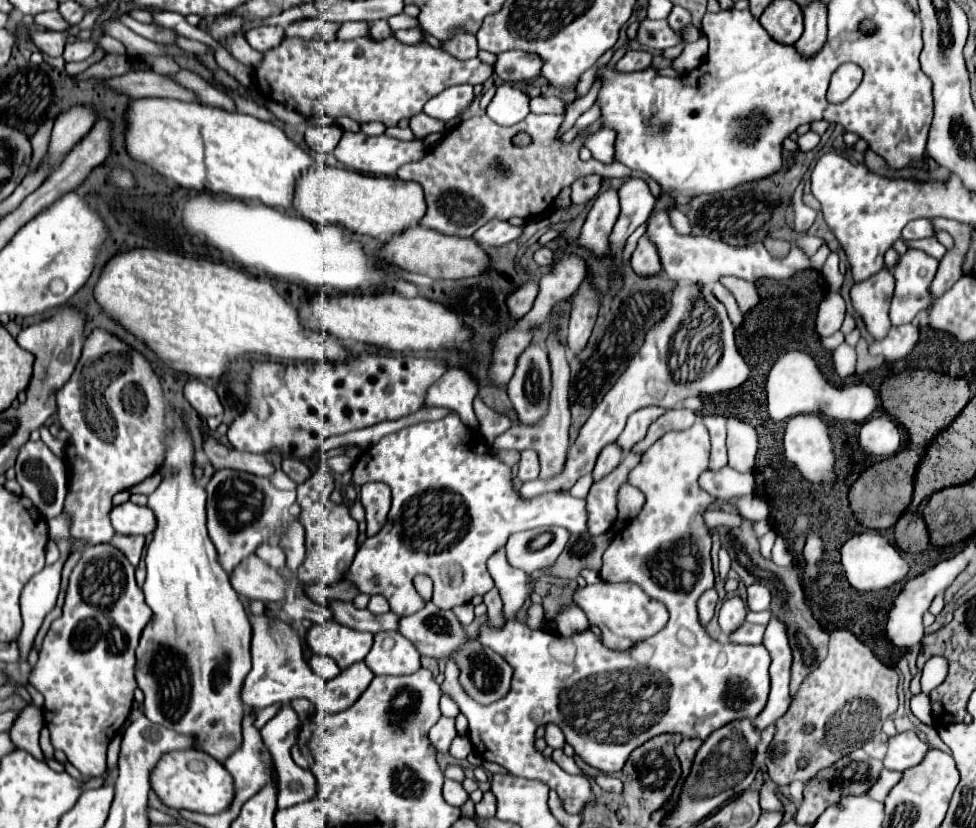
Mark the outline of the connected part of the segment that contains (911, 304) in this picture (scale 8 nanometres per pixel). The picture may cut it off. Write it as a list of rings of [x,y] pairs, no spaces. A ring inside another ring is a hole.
[[[909,250],[901,256],[893,270],[897,286],[891,302],[891,324],[910,323],[919,308],[931,306],[929,282],[935,278],[937,266],[939,262],[921,250]]]

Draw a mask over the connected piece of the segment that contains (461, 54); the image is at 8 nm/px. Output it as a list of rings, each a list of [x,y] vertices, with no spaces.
[[[457,32],[455,40],[449,40],[447,44],[443,44],[443,50],[445,50],[445,52],[449,52],[451,56],[459,58],[459,60],[475,58],[475,56],[477,56],[477,52],[479,52],[475,36],[465,34],[465,32]]]

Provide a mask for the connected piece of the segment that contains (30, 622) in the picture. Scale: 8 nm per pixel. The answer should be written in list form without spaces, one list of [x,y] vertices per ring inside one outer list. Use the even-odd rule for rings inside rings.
[[[63,560],[43,568],[25,584],[21,592],[23,630],[17,640],[21,648],[21,660],[27,660],[27,654],[37,636],[37,630],[43,624],[43,618],[55,606],[55,600],[59,594],[59,582],[61,582],[61,568],[63,568]]]

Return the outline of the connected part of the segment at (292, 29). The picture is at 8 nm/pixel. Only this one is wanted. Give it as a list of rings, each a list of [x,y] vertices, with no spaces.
[[[307,18],[293,22],[285,28],[285,36],[309,36],[309,38],[319,38],[319,40],[335,40],[337,38],[339,24],[327,22],[321,18]]]

